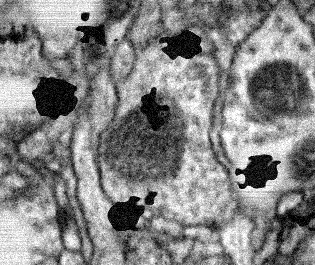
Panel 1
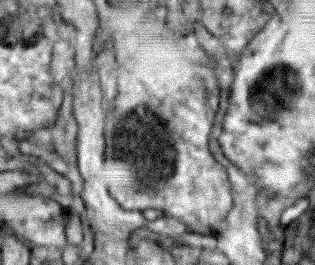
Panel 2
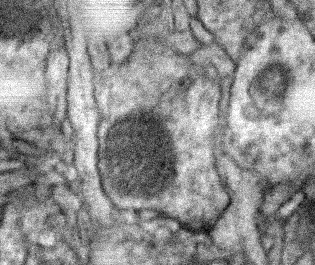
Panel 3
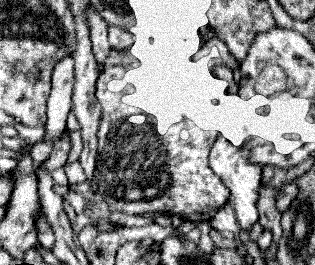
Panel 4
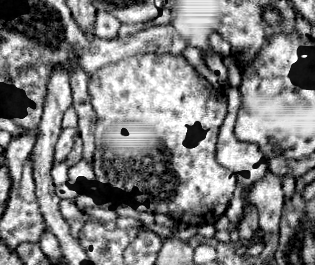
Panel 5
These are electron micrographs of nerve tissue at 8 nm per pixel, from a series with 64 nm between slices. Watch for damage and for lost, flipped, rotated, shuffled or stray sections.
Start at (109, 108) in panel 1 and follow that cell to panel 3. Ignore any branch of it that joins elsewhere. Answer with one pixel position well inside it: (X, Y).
(99, 55)

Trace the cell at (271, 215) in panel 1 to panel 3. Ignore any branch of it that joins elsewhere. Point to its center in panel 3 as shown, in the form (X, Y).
(276, 196)

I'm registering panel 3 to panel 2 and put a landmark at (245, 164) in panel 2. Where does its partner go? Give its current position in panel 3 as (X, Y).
(241, 160)

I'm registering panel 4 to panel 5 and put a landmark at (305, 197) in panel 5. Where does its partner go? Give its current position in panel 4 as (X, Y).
(302, 198)

